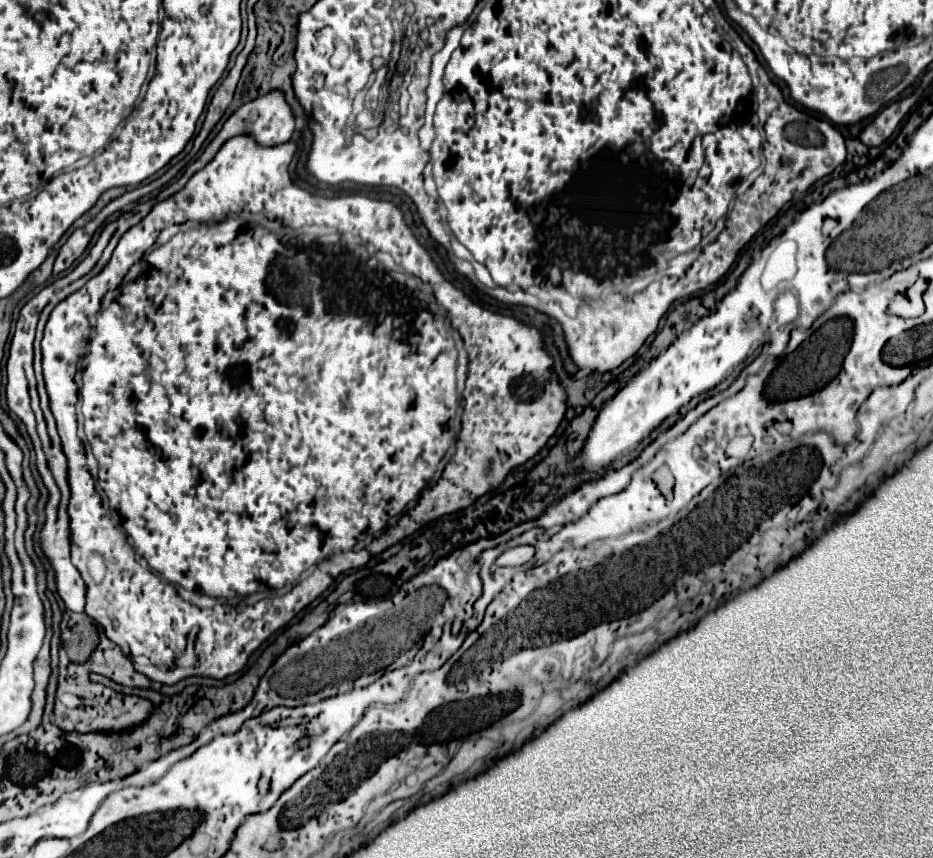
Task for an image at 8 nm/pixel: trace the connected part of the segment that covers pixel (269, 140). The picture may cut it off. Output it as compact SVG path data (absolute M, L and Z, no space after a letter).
M272 92L272 94L260 96L260 98L252 100L252 102L246 102L244 106L240 106L240 108L224 122L222 130L220 130L220 132L214 136L214 140L204 148L202 156L200 156L196 162L192 162L192 164L184 170L182 178L180 178L178 182L174 182L174 186L176 186L176 190L182 188L182 186L186 184L186 180L188 180L194 172L198 172L200 168L204 168L204 166L212 160L212 156L220 150L220 146L222 146L226 140L234 138L234 136L248 134L248 136L252 136L260 146L278 146L278 144L288 142L290 136L292 136L292 132L294 132L294 116L292 116L292 110L290 110L290 106L286 104L282 92Z

